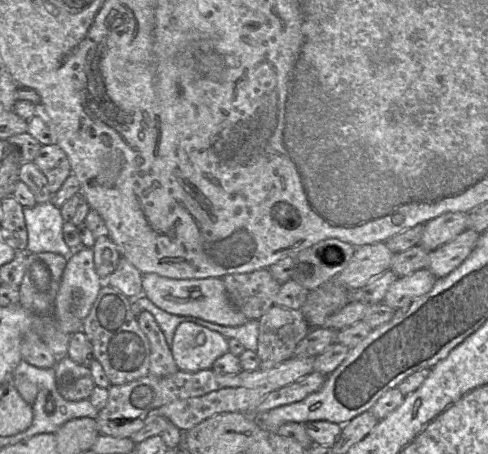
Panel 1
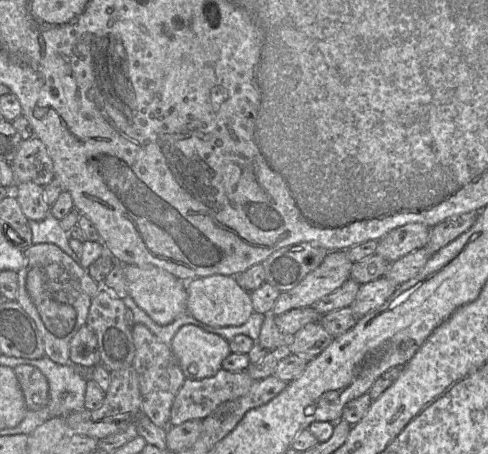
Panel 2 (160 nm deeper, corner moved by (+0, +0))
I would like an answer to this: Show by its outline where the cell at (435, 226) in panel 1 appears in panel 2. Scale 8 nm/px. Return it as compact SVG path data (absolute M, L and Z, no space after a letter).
M409 223L393 229L378 241L375 254L389 263L398 260L412 251L425 247L429 230L430 228L421 223Z

